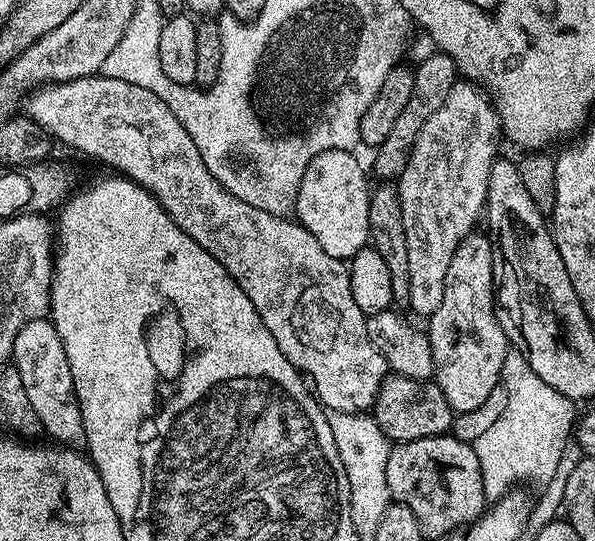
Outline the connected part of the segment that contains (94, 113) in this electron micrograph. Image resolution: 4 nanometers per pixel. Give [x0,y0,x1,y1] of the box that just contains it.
[24,73,387,415]

